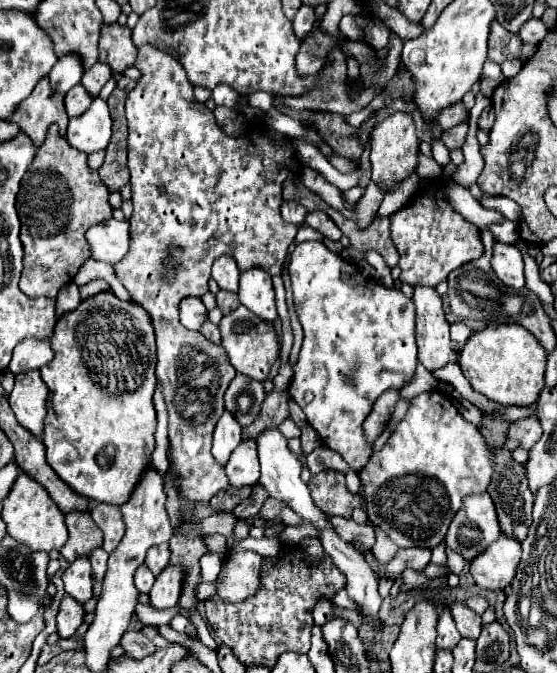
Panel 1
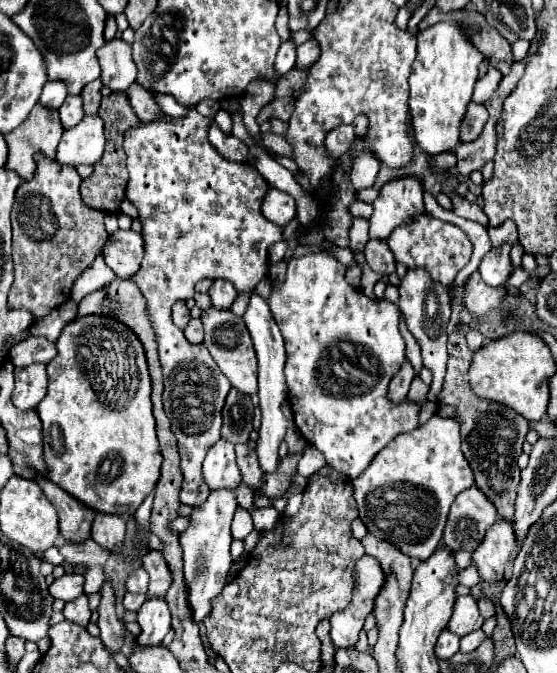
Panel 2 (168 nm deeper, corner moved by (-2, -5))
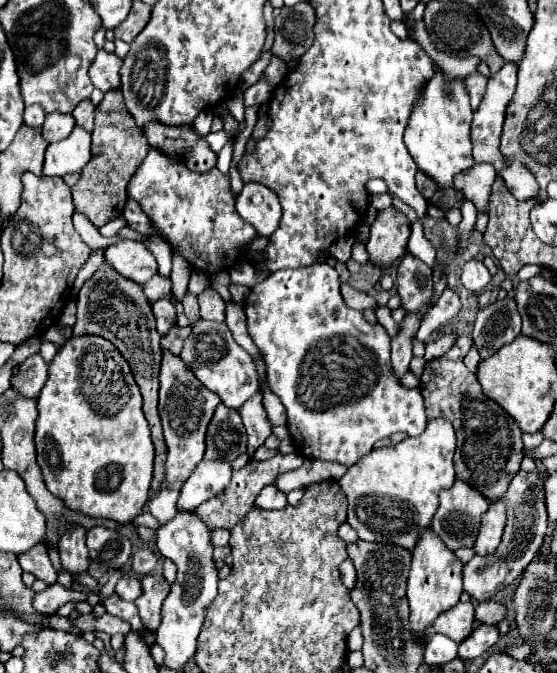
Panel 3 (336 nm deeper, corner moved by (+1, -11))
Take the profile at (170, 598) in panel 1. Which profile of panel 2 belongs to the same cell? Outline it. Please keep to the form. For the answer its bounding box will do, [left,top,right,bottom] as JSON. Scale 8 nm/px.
[135,599,171,647]

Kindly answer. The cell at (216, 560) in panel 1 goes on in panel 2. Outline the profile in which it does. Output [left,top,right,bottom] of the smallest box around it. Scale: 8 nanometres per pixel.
[179,491,237,623]

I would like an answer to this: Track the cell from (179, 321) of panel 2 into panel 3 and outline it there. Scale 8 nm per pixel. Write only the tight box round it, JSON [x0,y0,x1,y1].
[152,299,176,335]

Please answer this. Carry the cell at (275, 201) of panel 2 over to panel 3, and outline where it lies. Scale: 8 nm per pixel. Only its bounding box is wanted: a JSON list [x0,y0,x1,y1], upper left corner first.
[236,183,282,237]

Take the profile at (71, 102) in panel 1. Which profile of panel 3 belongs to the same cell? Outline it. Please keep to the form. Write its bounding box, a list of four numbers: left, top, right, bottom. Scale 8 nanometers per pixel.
[42,111,76,143]

